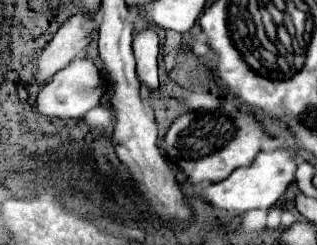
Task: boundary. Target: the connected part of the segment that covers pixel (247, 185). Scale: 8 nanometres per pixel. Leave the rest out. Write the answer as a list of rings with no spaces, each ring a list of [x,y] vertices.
[[[273,150],[273,152],[259,152],[251,166],[243,166],[231,172],[229,178],[215,182],[203,188],[197,198],[205,200],[213,208],[227,210],[231,214],[243,214],[249,210],[267,210],[271,208],[287,190],[287,186],[295,178],[295,156],[287,150]]]

